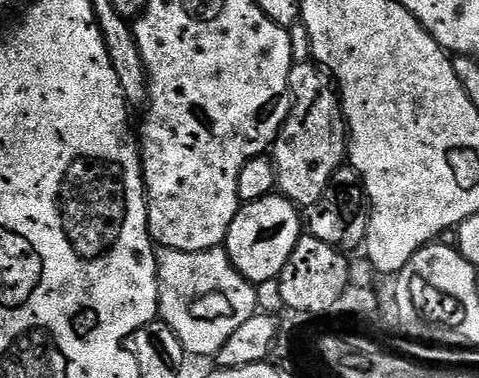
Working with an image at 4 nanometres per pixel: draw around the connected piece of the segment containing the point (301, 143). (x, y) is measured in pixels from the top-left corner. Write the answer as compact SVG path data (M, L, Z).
M313 61L297 63L290 69L289 93L292 98L294 94L294 107L289 107L286 123L272 147L272 161L278 173L277 189L282 197L299 208L309 208L320 200L328 188L330 177L347 157L346 119L339 91Z

